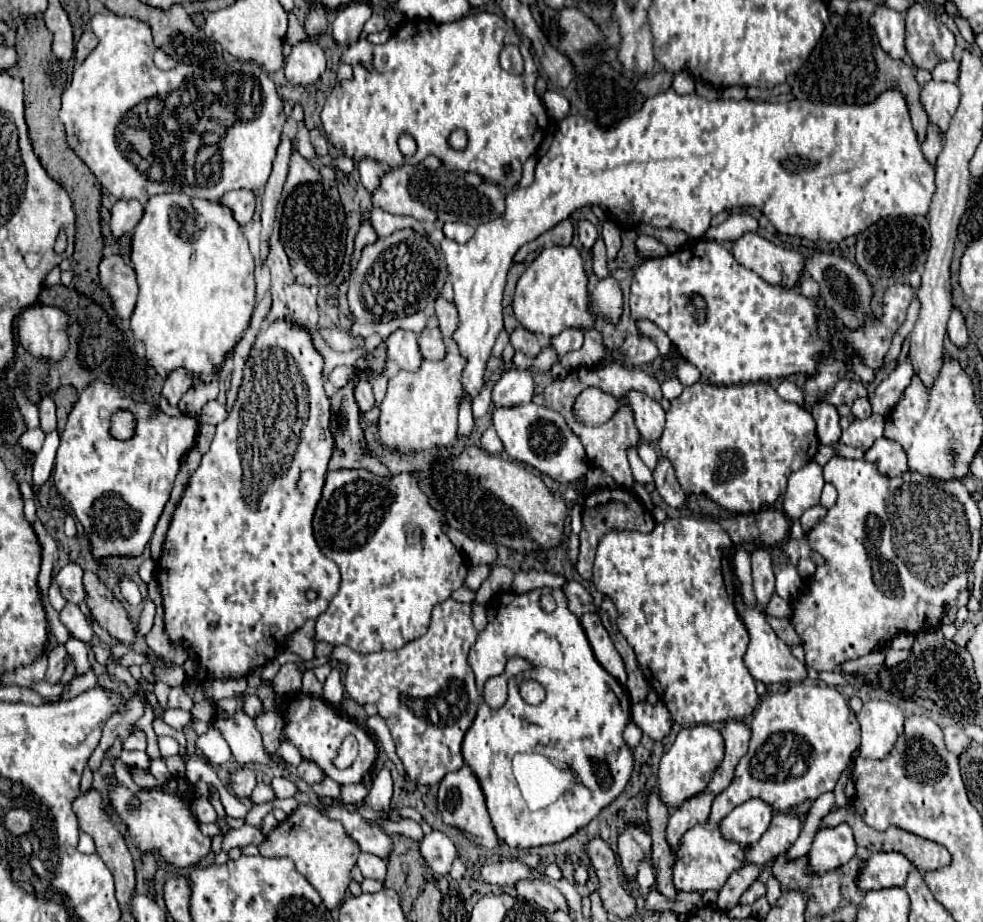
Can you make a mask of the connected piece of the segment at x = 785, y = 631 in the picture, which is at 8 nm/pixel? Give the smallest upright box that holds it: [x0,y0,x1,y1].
[767,616,803,648]

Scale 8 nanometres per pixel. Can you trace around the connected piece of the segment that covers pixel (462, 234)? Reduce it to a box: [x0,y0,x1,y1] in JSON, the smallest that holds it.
[443,224,475,242]

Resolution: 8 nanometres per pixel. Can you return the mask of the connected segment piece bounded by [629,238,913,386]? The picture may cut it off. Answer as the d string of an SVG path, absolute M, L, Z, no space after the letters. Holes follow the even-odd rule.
M689 240L677 252L659 258L647 258L633 270L631 284L631 314L633 320L651 320L657 324L673 342L675 350L699 368L701 376L705 376L711 384L729 386L741 382L759 382L759 380L775 380L789 374L807 374L813 376L819 368L819 362L827 356L841 358L845 364L853 364L853 356L857 356L865 366L873 370L883 368L883 360L889 352L893 334L905 322L907 308L913 300L913 288L909 284L893 284L883 292L883 312L879 318L865 320L859 328L847 328L841 322L831 324L833 312L829 308L819 308L815 298L801 296L795 288L773 286L759 278L753 270L743 268L733 254L717 240ZM693 296L701 296L707 302L707 318L705 322L695 320L695 306L691 304Z

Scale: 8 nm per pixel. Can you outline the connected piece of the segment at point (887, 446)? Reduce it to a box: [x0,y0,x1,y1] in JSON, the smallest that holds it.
[865,438,907,476]

